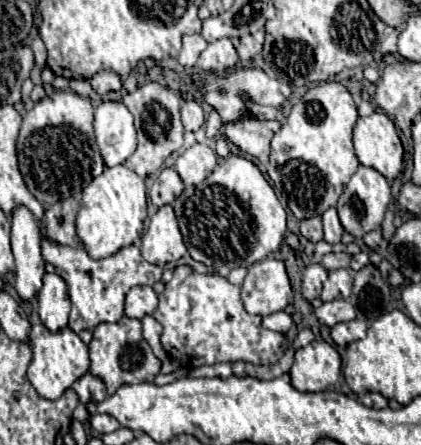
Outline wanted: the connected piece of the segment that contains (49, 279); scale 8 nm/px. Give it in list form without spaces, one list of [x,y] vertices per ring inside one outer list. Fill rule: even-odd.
[[[56,273],[44,275],[44,285],[38,293],[38,313],[46,329],[52,333],[58,333],[68,327],[70,299],[64,279]]]

